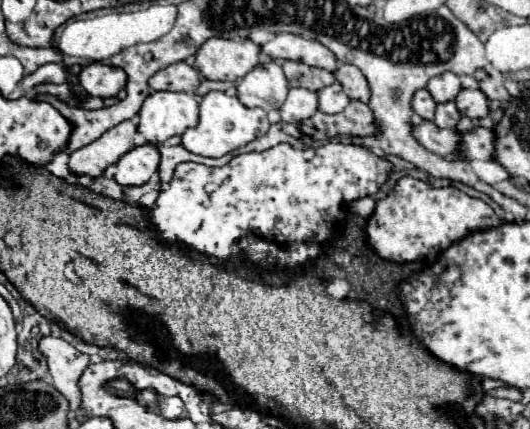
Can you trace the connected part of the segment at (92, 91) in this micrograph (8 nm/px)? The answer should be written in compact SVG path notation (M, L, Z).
M89 63L79 73L81 87L93 97L115 97L127 83L127 73L121 67L105 63Z

